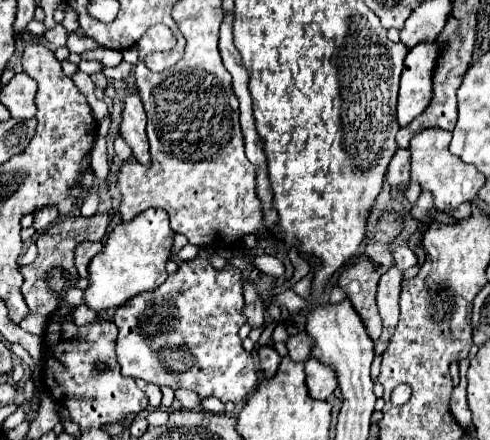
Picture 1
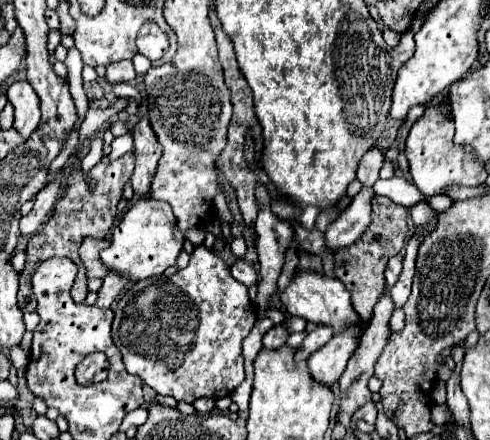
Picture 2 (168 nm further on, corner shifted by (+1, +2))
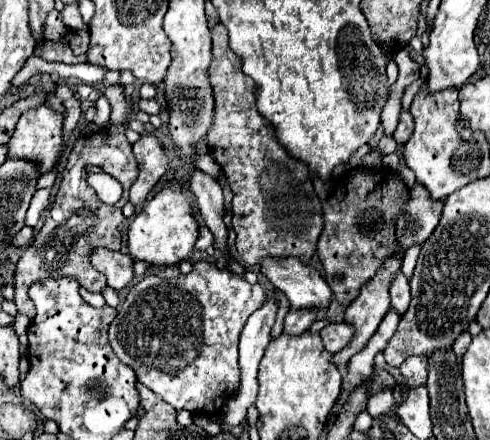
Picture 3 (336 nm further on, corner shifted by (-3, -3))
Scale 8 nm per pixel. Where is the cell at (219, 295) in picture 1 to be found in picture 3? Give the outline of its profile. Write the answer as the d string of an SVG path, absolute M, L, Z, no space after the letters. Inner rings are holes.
M206 260L196 262L192 272L180 274L178 278L172 278L172 280L162 280L162 278L158 278L158 276L146 276L144 280L140 280L136 286L130 288L128 296L126 296L124 302L118 306L118 316L114 318L114 322L110 324L110 330L108 330L108 334L110 334L110 346L112 346L114 354L116 354L124 364L128 364L128 366L136 372L140 384L144 384L146 388L150 388L154 394L158 394L164 402L172 404L176 410L182 410L182 408L184 408L184 410L188 410L188 412L192 412L192 414L214 414L214 412L218 412L218 410L226 404L228 398L232 398L232 396L236 394L236 388L240 388L238 338L240 338L240 332L242 332L242 328L244 328L248 316L250 316L254 310L258 310L264 300L266 300L266 294L264 294L264 290L262 290L260 284L248 284L244 278L234 278L234 274L228 274L226 268L218 268L214 262L206 262ZM134 328L136 328L136 334L138 334L138 336L144 336L144 338L146 338L146 348L134 340Z

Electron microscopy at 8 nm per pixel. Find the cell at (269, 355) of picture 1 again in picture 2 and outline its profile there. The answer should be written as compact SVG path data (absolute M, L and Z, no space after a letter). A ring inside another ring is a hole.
M284 323L274 325L274 327L264 335L264 347L268 347L268 349L278 349L278 347L282 347L282 345L288 341L288 337L290 337L290 331L288 331L288 327L286 327Z

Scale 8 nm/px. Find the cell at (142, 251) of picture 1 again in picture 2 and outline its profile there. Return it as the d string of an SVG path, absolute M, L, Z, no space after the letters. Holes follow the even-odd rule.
M152 197L138 199L124 219L114 227L112 243L108 249L100 253L106 267L110 267L116 275L128 275L132 281L158 277L168 267L176 265L176 259L184 245L184 235L180 235L176 227L176 217L172 209L164 201L156 201Z

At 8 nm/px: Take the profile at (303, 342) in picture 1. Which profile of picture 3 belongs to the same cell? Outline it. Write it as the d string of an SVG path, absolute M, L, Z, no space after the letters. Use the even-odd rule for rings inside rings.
M338 322L338 324L328 324L322 332L322 342L324 342L324 350L330 352L330 354L336 354L340 352L348 340L352 338L352 328L348 328L348 324L344 322Z

